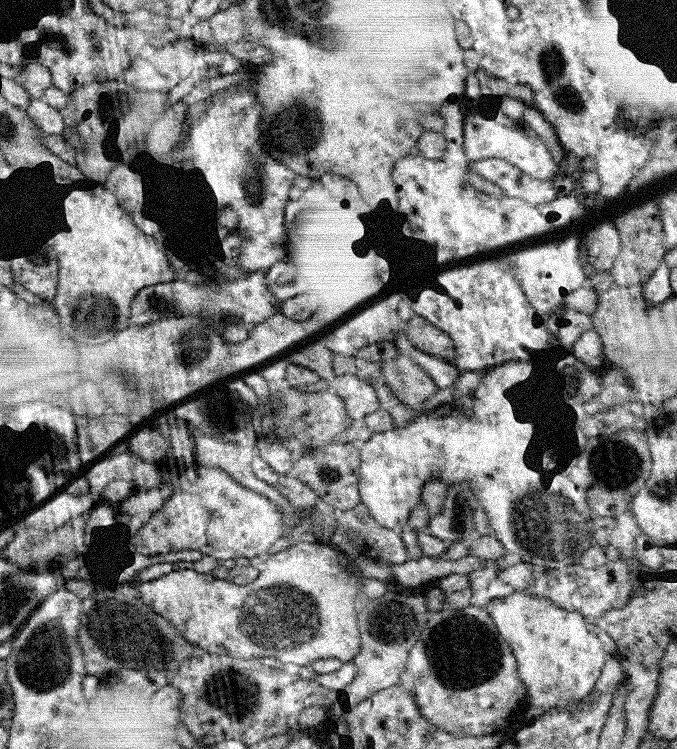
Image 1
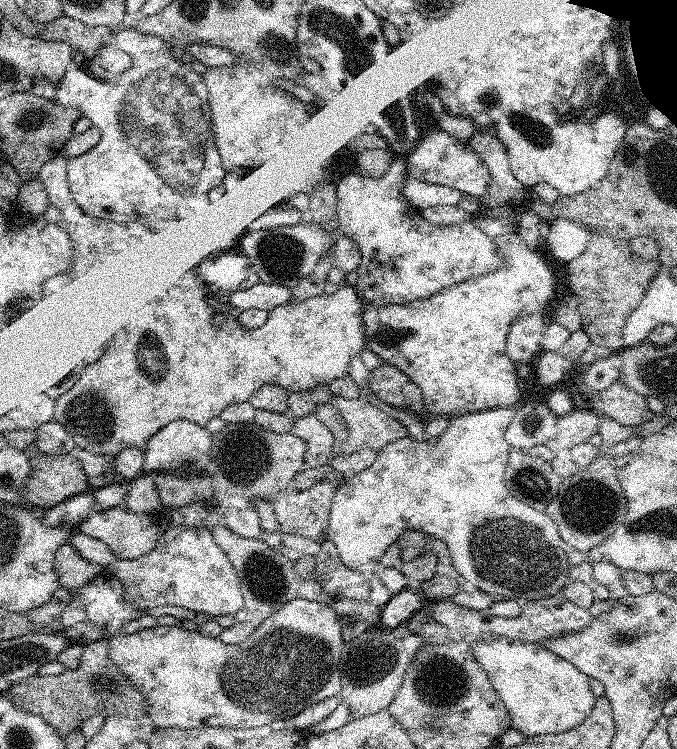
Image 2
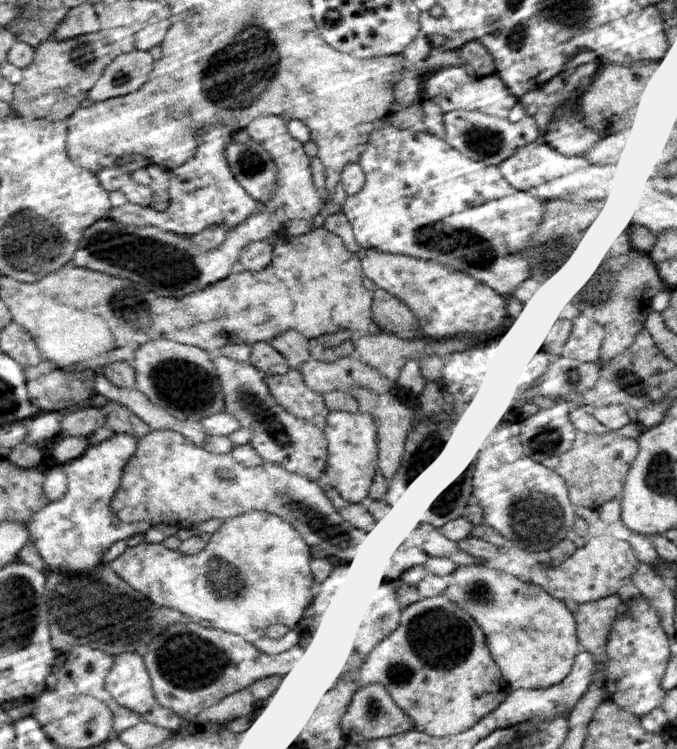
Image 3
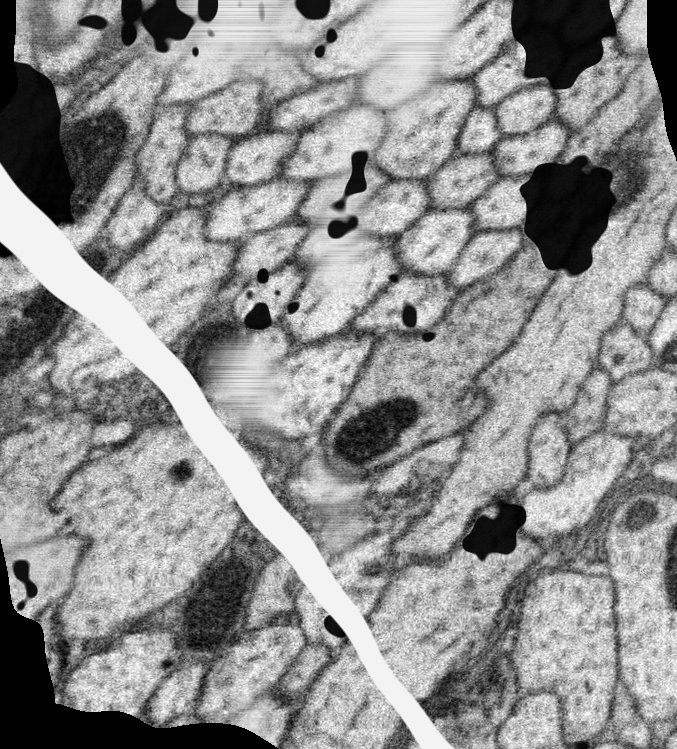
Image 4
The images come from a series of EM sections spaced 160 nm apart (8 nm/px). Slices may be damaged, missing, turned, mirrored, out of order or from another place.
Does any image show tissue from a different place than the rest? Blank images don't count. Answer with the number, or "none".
4

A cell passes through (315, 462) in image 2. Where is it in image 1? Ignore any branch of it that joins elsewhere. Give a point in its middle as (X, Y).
(360, 399)

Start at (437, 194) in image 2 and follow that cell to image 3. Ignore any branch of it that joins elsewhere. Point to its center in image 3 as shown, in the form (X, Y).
(487, 139)

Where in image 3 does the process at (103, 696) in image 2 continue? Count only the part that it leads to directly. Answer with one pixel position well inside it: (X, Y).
(98, 610)

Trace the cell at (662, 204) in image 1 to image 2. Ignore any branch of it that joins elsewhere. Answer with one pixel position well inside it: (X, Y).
(667, 302)

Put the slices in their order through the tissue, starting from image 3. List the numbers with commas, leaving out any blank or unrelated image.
3, 1, 2

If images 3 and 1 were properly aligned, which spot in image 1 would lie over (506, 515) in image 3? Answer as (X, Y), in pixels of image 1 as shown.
(529, 529)

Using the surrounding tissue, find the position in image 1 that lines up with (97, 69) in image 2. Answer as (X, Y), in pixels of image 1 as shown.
(167, 58)

